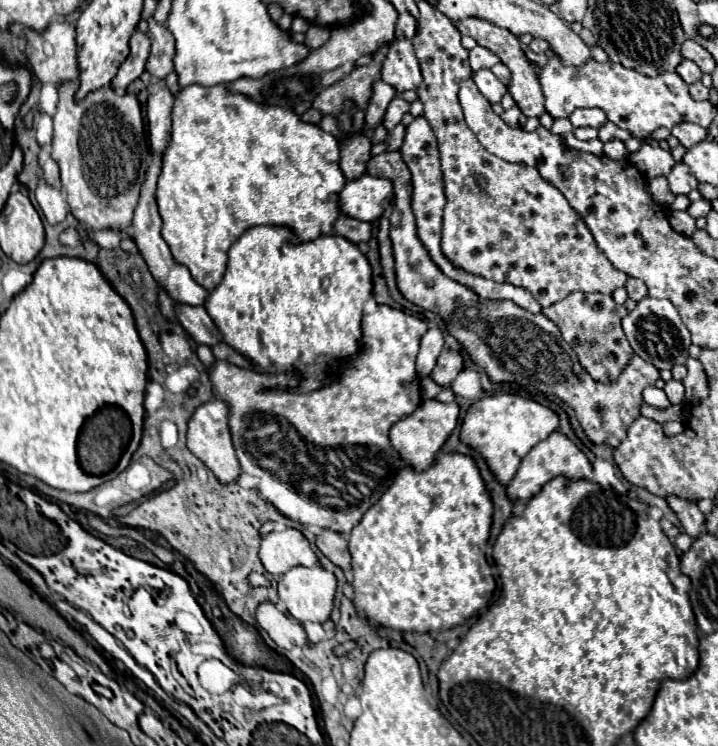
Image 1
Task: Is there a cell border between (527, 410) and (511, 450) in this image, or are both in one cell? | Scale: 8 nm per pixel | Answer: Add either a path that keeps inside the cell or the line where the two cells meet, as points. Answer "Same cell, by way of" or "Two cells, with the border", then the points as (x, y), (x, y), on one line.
Same cell, by way of (517, 430)

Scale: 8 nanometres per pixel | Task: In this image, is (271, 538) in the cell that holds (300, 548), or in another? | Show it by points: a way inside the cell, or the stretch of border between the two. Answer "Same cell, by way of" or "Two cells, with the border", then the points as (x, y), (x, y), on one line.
Same cell, by way of (286, 545)

